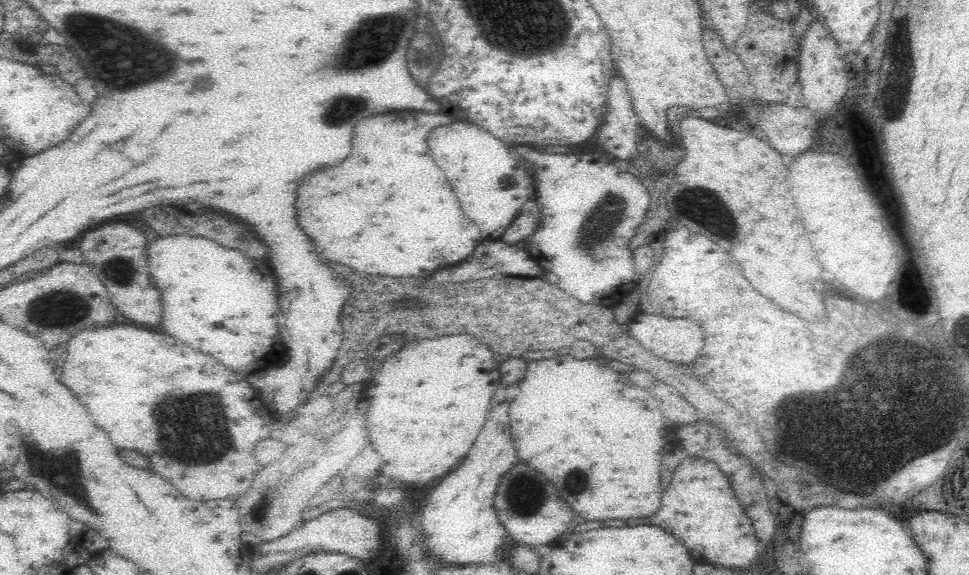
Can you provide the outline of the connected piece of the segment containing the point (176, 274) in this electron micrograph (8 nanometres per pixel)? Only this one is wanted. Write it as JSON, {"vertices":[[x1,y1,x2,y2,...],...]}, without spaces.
{"vertices":[[192,236,160,238,150,244,146,255,152,284,162,294,166,334,194,350,208,352,234,372,254,372,252,364,284,350,276,326,276,282,264,260,250,260,240,252,238,256,222,252,216,242]]}

